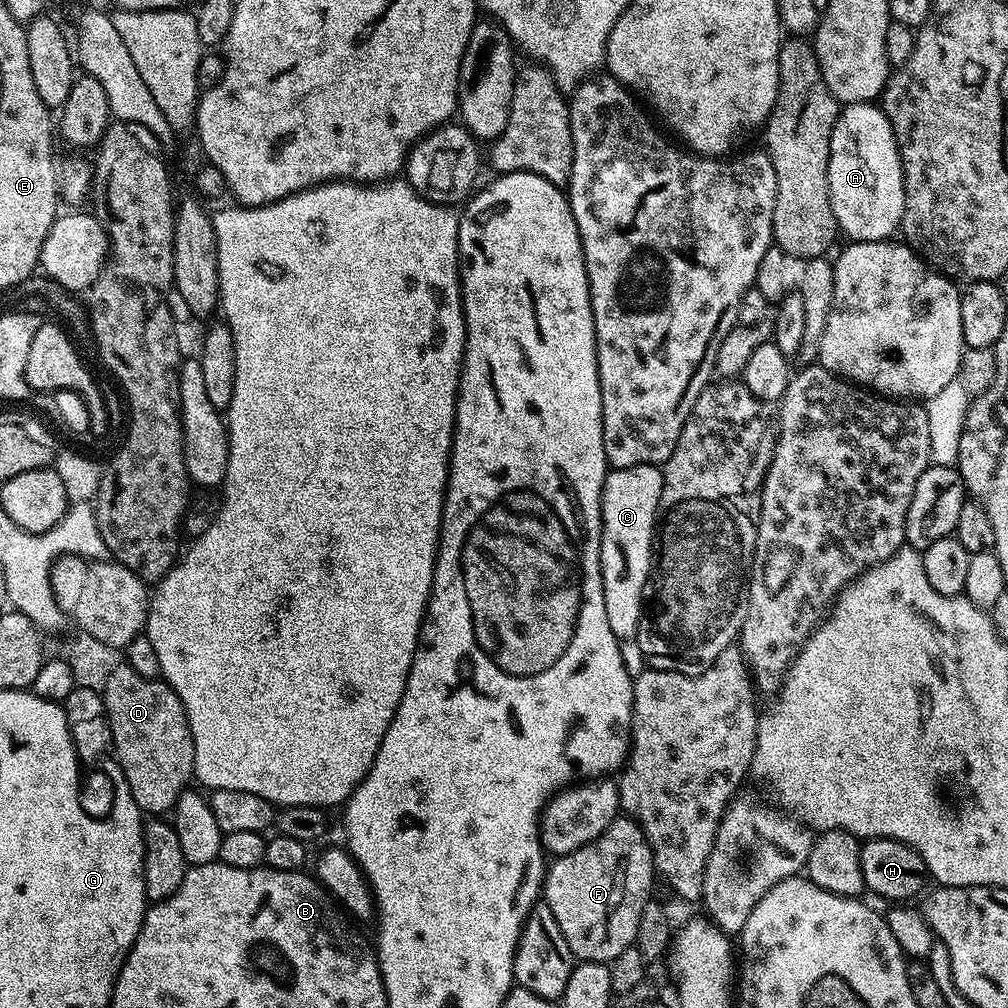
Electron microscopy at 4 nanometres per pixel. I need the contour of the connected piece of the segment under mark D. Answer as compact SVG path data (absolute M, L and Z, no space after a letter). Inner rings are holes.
M121 662L116 665L114 674L106 681L102 689L106 714L112 731L111 751L116 752L116 760L120 763L120 772L123 783L127 785L134 802L144 814L168 814L175 809L176 800L189 787L194 773L194 742L190 734L190 726L186 718L186 710L174 694L174 690L163 679L142 678L127 663Z

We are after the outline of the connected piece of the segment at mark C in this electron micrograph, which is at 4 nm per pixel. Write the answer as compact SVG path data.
M655 464L612 468L604 477L600 507L600 573L604 583L606 622L610 622L610 630L621 642L635 640L640 625L654 563L656 511L660 509L663 485L663 471Z

